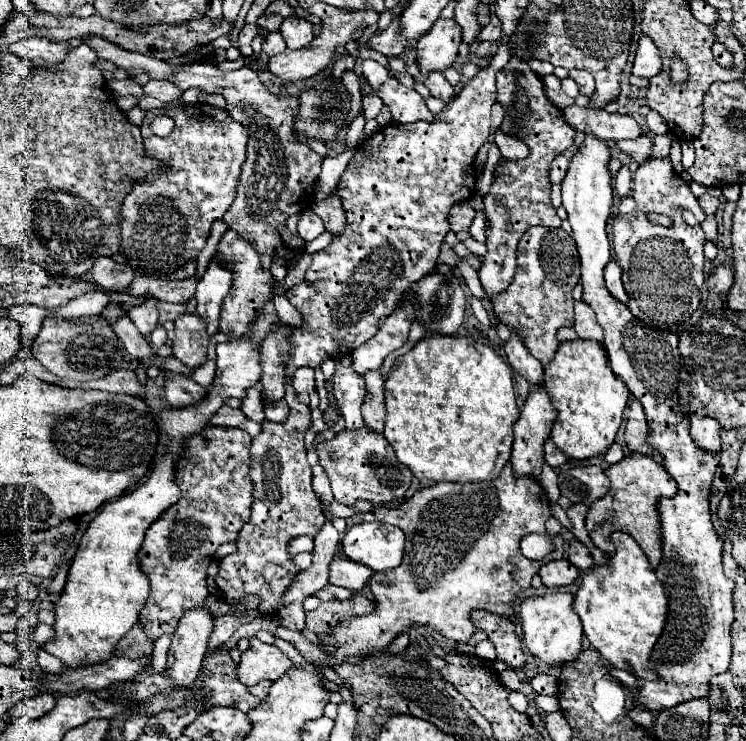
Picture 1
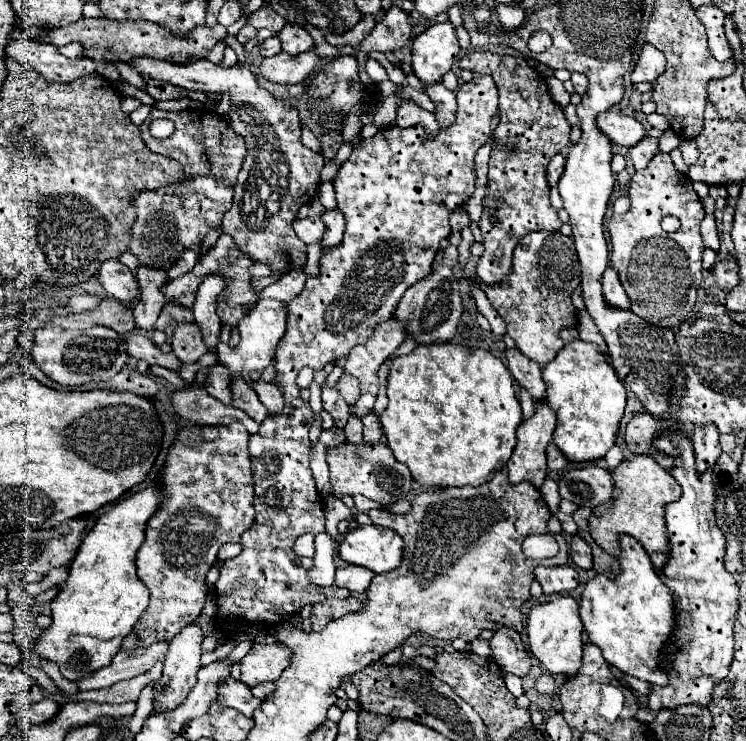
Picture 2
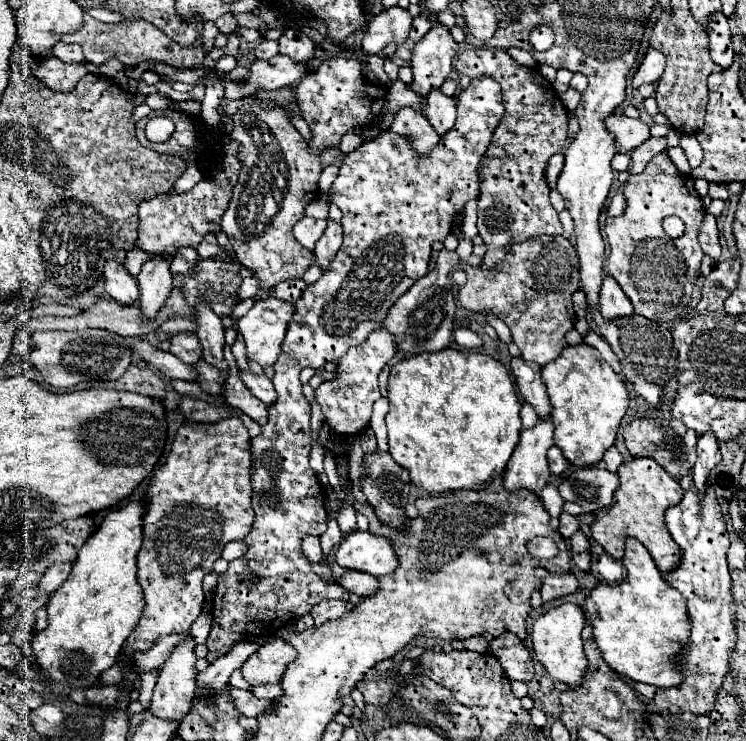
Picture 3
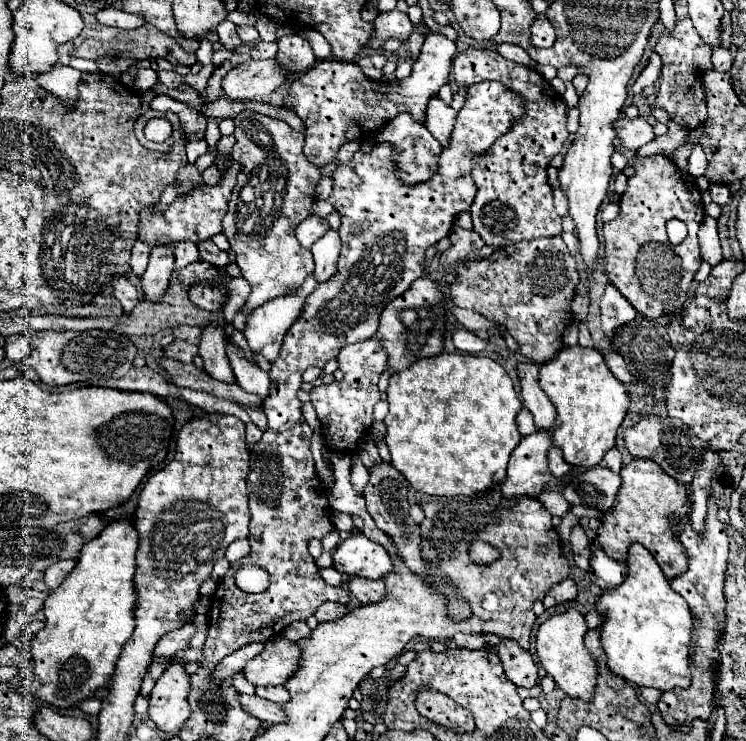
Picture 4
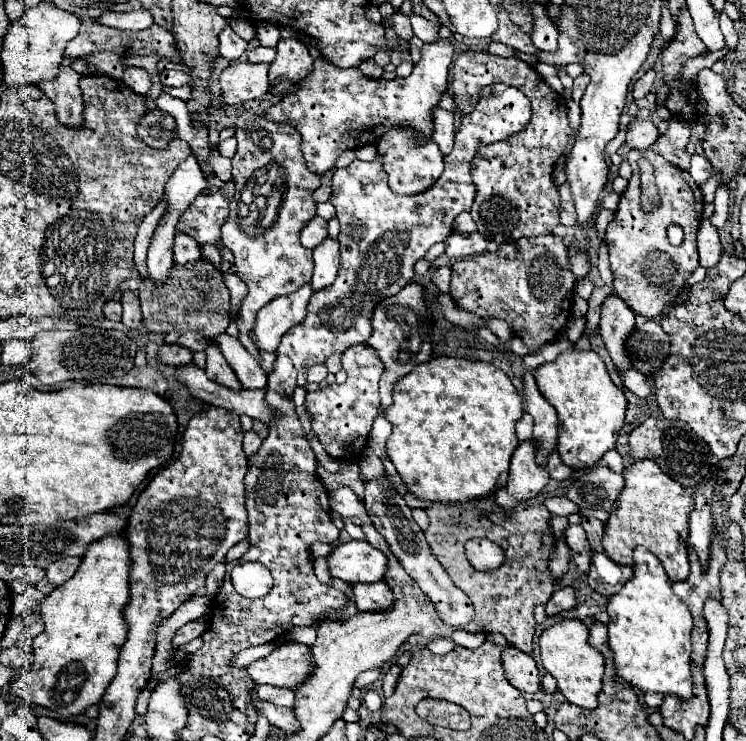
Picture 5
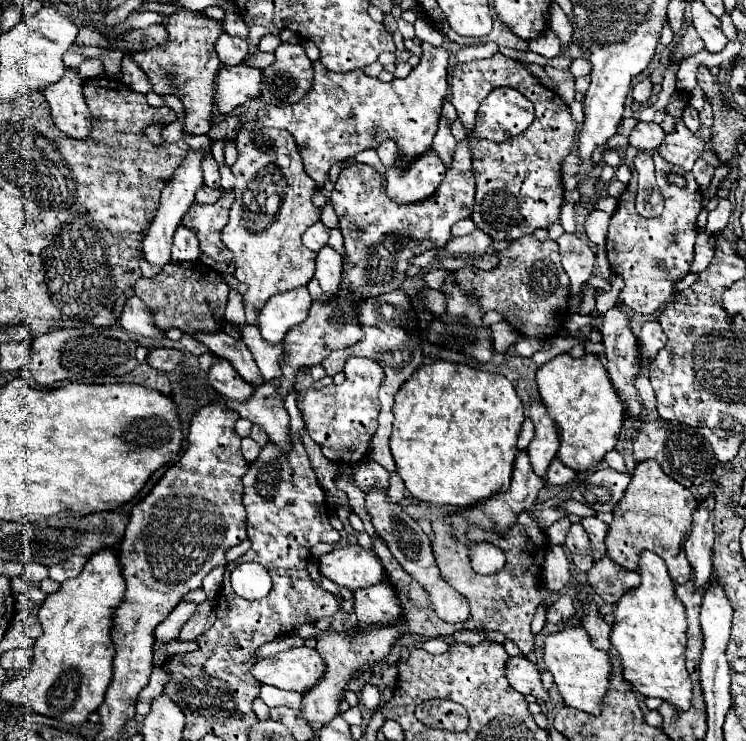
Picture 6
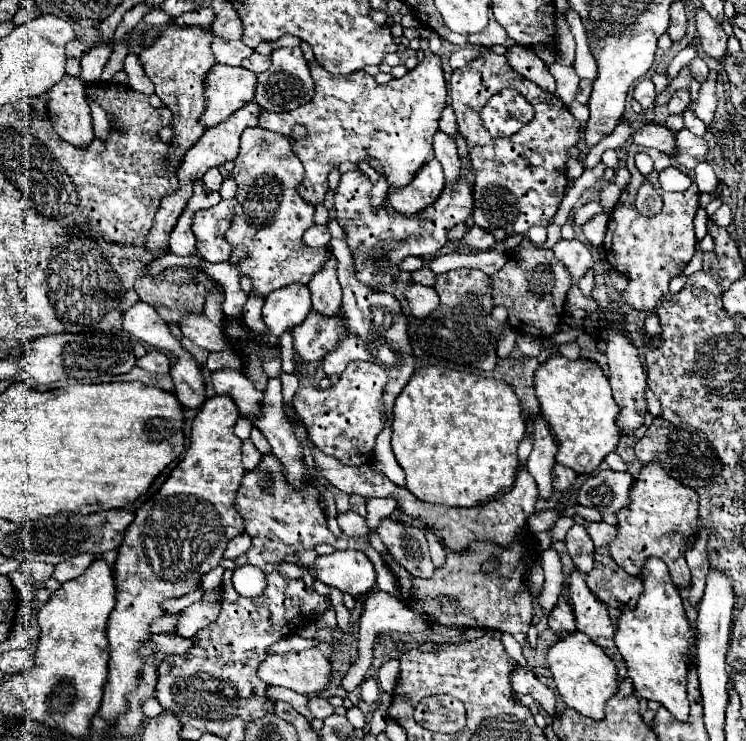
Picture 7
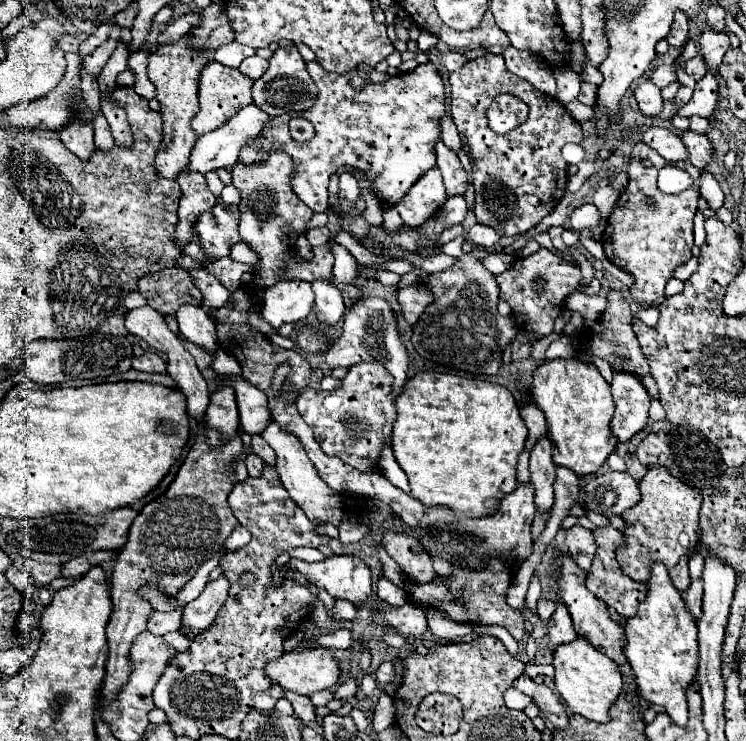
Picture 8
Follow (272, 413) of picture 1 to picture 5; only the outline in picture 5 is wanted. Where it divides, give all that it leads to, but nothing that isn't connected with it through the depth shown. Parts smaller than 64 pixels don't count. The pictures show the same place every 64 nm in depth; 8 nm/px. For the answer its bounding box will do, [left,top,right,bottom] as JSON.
[212,334,266,388]

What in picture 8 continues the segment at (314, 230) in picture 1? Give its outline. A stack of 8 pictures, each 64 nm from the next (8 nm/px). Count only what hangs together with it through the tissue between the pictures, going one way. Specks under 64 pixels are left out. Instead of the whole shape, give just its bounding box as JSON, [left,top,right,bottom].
[306,226,330,246]

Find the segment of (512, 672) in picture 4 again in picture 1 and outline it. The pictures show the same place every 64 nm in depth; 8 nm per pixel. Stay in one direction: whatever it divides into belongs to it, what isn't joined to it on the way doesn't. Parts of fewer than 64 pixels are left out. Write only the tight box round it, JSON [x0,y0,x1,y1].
[472,612,526,670]

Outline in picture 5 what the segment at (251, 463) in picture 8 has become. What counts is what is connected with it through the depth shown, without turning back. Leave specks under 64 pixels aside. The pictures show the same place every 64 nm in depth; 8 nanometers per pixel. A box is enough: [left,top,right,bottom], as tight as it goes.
[244,430,262,458]

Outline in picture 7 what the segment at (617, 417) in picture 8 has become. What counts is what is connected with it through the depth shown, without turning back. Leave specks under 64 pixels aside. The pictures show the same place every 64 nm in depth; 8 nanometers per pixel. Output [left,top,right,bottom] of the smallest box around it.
[608,330,646,434]

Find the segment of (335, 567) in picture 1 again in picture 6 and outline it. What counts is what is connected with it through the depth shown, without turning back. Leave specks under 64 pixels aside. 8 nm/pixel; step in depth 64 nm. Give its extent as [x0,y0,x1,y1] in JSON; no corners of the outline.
[354,582,404,630]

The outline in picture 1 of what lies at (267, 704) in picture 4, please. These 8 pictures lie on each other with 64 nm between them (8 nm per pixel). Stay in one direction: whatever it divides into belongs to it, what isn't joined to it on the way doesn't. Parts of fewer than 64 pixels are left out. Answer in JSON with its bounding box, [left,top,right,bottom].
[200,650,260,712]

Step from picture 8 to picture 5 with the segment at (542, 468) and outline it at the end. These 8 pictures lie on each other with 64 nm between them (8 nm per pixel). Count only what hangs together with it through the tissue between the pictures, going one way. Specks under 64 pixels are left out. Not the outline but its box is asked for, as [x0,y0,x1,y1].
[524,370,558,466]

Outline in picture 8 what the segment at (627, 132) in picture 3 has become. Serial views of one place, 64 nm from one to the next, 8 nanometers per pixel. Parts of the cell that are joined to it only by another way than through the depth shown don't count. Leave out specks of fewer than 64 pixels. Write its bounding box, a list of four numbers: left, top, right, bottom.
[644,128,688,162]

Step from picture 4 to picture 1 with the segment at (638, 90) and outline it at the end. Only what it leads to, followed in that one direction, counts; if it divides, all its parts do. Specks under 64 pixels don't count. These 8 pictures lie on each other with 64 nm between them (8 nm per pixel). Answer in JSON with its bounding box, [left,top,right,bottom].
[632,36,662,78]

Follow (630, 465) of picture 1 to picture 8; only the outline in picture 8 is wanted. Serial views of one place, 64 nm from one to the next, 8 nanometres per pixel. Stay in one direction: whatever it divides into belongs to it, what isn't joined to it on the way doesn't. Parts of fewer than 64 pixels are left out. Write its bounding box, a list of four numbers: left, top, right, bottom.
[616,466,702,592]

